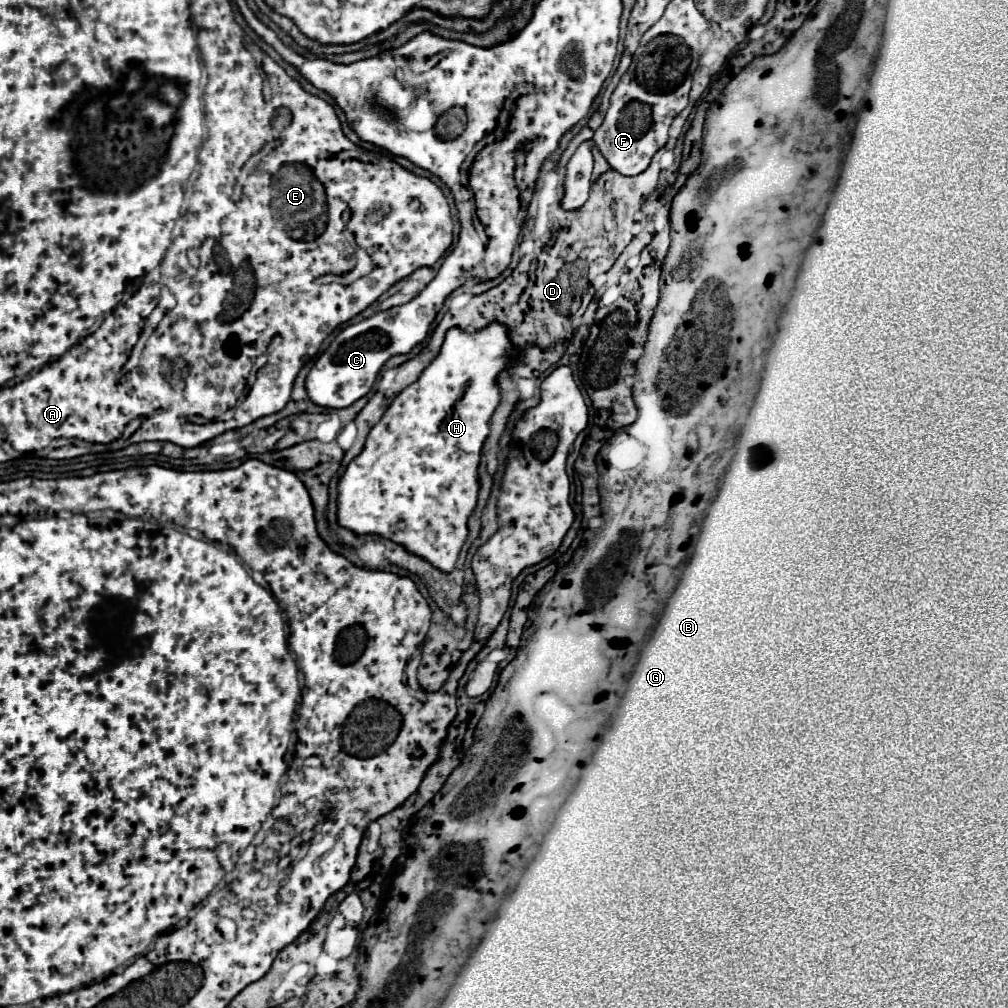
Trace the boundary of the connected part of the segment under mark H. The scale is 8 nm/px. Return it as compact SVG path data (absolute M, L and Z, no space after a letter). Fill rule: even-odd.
M491 322L475 332L453 326L435 360L421 372L417 382L395 396L383 418L369 432L363 452L351 460L341 476L337 484L337 522L357 536L377 534L387 538L407 552L423 556L441 572L451 572L469 532L469 516L477 506L481 450L489 434L489 420L501 402L497 380L501 372L521 358L523 348L511 340L507 324Z

